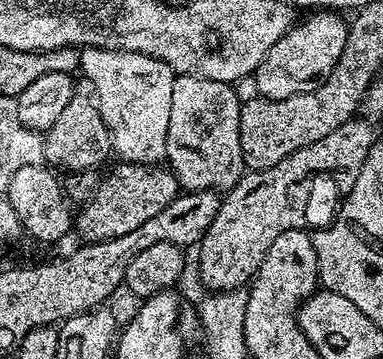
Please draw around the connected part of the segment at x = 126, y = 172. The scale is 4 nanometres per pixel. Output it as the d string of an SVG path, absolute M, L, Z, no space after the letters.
M119 162L117 166L115 171L99 178L91 199L77 208L76 235L78 231L79 237L82 238L79 240L99 243L124 237L124 233L132 233L132 229L144 225L148 217L156 217L160 209L167 207L180 194L178 178L169 166L123 162Z

